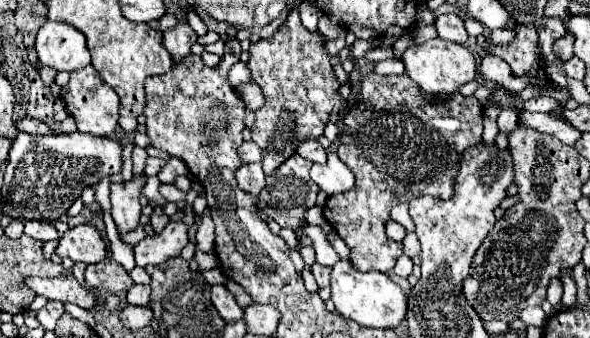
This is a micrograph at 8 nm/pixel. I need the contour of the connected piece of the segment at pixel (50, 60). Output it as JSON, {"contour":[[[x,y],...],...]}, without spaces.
{"contour":[[[47,21],[37,33],[35,49],[37,49],[41,65],[53,67],[55,71],[77,71],[77,69],[83,69],[91,63],[91,55],[89,55],[83,33],[79,29],[75,29],[73,25],[67,25],[67,23]]]}

